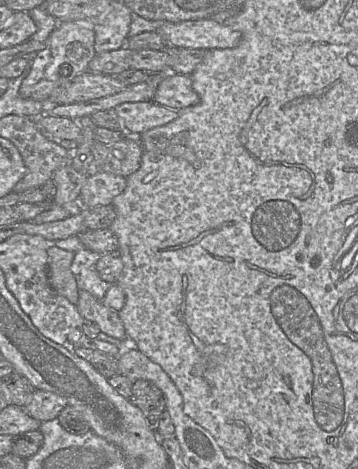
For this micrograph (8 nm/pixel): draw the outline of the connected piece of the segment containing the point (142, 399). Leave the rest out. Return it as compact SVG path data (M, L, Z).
M136 380L132 384L130 402L137 406L153 428L166 410L165 396L152 382Z

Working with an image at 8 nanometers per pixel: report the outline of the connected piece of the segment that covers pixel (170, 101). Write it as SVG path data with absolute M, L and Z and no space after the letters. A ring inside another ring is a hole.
M167 73L158 85L152 101L179 111L197 105L200 98L192 87L192 80L189 75Z

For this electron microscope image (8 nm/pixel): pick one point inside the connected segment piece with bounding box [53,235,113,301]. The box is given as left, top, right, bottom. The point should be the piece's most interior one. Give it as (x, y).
(83, 267)

